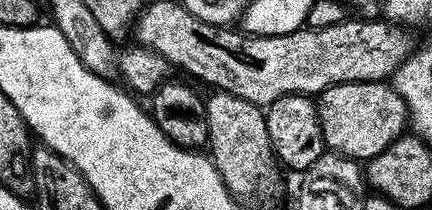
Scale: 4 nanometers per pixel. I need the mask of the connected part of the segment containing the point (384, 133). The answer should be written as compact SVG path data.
M379 82L335 83L318 96L320 124L326 148L358 161L373 159L408 126L408 107L392 84Z

